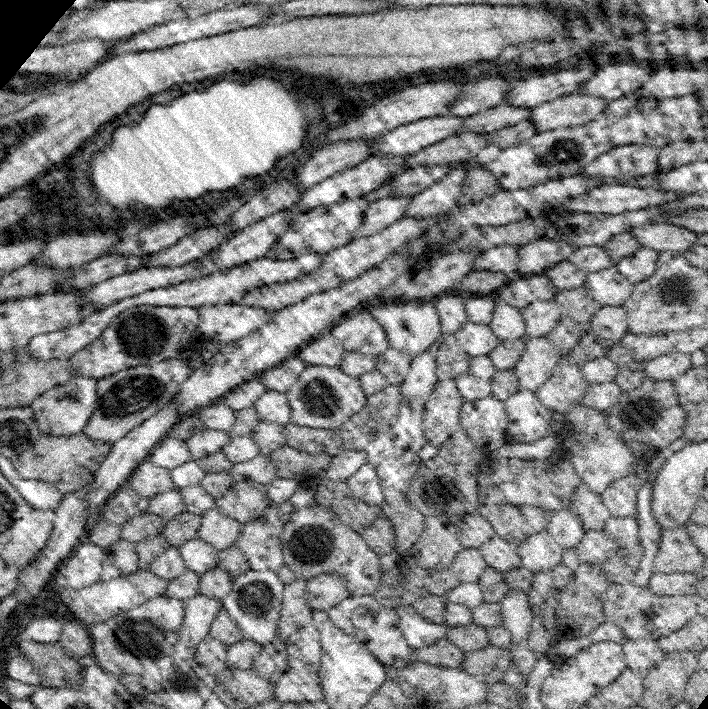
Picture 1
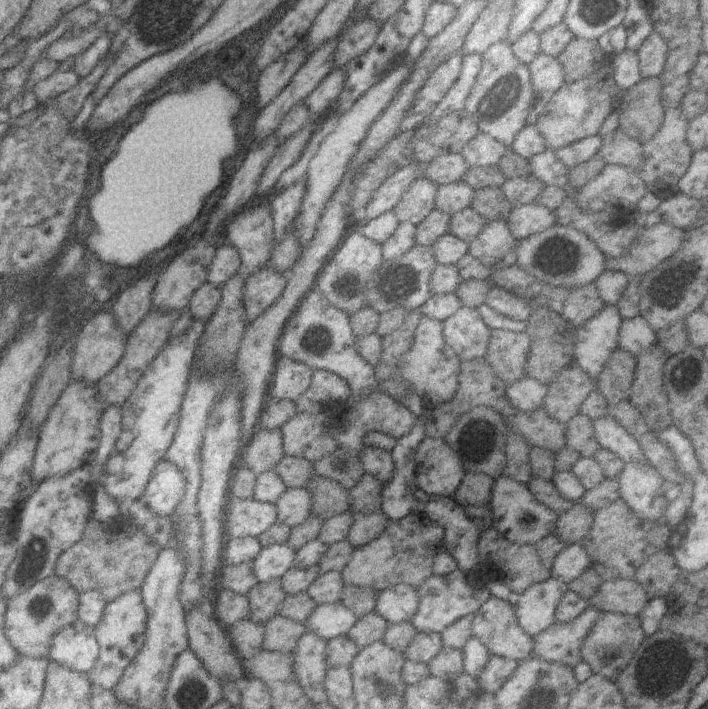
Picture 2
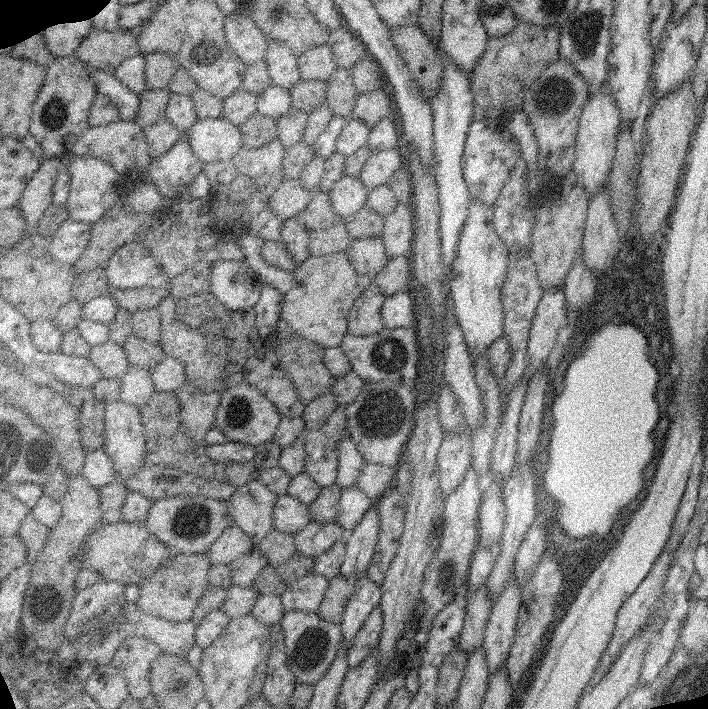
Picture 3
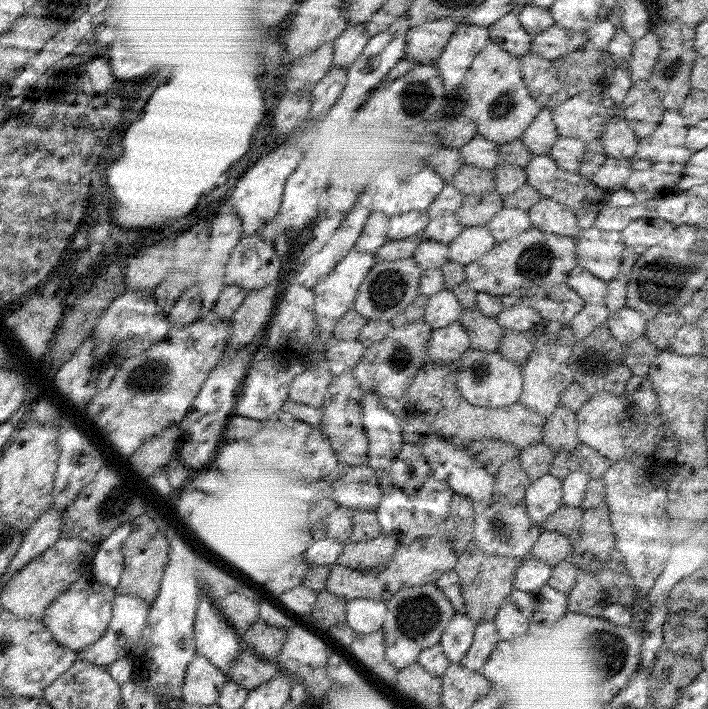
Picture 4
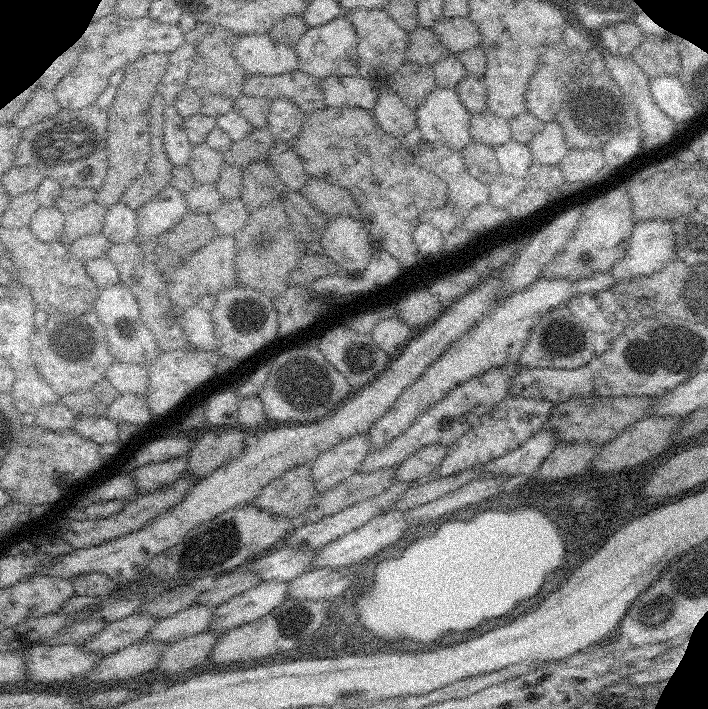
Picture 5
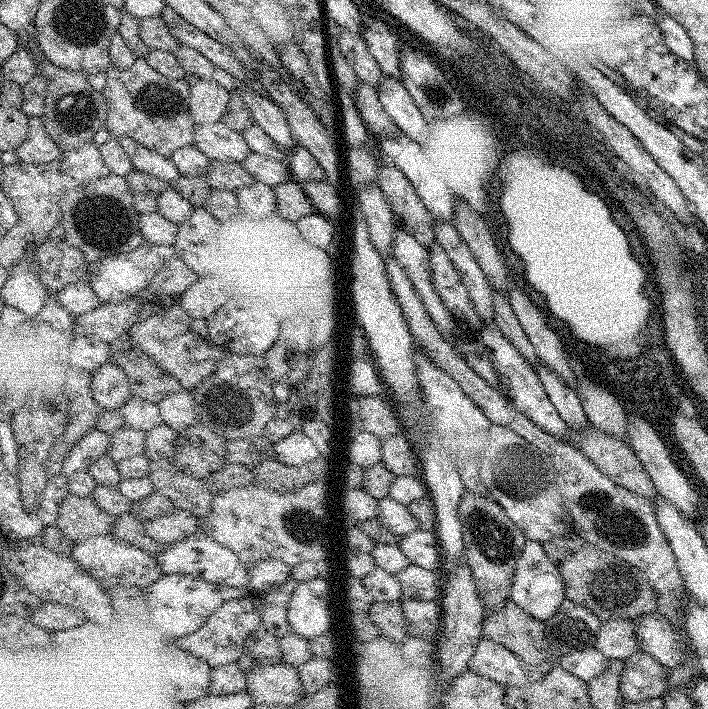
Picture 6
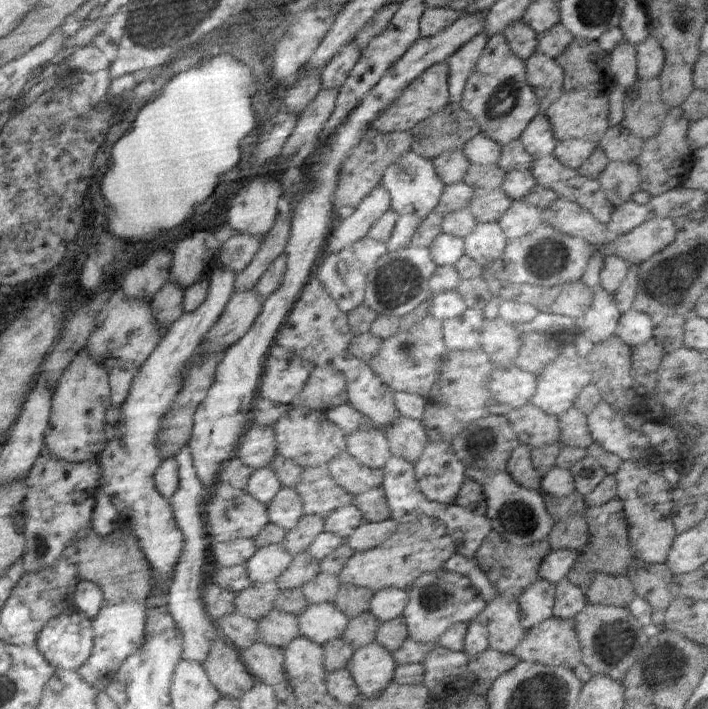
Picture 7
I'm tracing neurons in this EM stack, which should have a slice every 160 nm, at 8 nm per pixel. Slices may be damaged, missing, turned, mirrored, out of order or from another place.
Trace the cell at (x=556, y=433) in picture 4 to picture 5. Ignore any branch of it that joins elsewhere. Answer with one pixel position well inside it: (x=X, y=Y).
(x=204, y=162)

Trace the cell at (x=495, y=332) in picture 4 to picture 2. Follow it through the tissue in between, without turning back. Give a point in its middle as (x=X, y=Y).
(x=508, y=353)

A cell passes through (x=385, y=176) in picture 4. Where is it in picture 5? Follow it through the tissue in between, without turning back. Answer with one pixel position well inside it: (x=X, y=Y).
(x=221, y=408)

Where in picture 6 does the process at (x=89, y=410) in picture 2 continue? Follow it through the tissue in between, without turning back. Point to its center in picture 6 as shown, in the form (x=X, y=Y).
(x=695, y=566)

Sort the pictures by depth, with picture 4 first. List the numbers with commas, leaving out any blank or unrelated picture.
4, 7, 2, 3, 5, 6, 1

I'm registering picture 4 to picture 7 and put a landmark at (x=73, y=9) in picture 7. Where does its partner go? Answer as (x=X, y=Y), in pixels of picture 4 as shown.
(x=65, y=18)

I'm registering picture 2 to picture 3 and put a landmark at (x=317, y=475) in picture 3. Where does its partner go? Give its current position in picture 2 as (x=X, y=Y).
(x=432, y=255)

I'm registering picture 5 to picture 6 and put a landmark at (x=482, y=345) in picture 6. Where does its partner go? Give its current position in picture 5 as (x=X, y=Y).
(x=463, y=429)

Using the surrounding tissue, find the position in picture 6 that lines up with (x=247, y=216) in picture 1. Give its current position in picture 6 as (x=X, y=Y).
(x=509, y=314)

